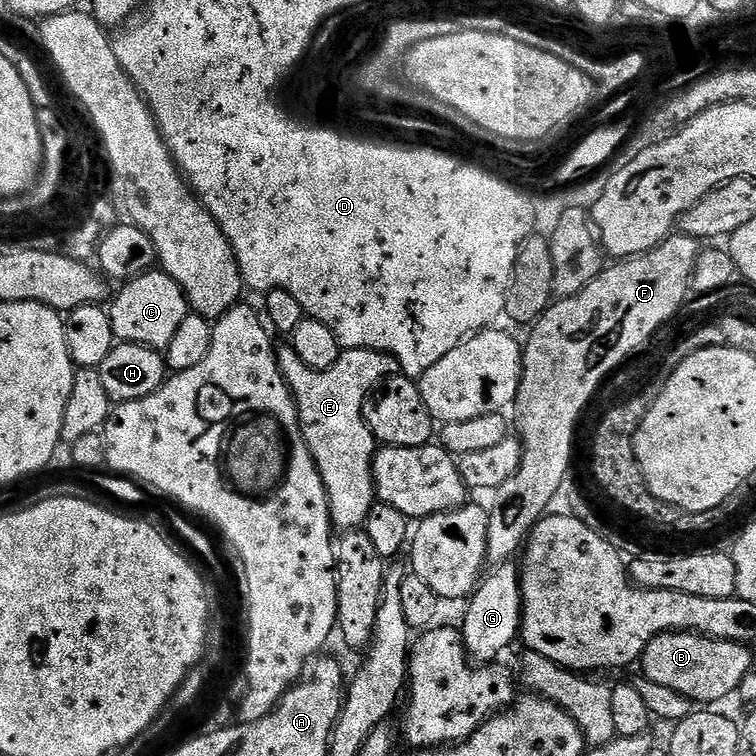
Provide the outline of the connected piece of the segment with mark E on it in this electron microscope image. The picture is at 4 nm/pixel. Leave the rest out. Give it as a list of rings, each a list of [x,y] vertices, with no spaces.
[[[291,346],[281,347],[278,359],[280,373],[300,409],[304,441],[326,486],[333,525],[340,530],[363,529],[373,504],[378,500],[376,479],[372,473],[378,441],[368,425],[366,405],[377,385],[393,375],[396,359],[387,352],[350,348],[341,351],[338,362],[324,372],[311,368]]]

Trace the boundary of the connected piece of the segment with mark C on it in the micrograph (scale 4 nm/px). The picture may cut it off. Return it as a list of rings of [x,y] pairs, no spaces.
[[[163,270],[143,272],[127,281],[110,307],[112,334],[117,341],[125,344],[141,344],[157,350],[167,349],[170,338],[178,331],[178,326],[190,314],[190,305],[182,286],[174,282]]]

